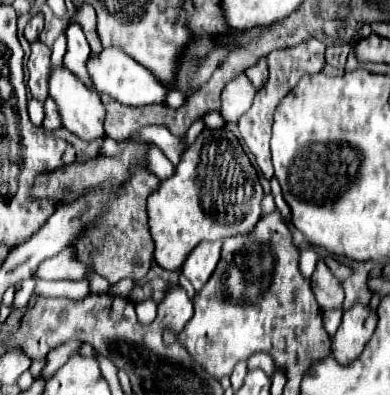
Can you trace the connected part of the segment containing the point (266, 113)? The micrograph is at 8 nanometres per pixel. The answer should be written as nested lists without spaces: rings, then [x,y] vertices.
[[[310,39],[310,41],[304,41],[300,45],[294,45],[294,47],[288,47],[288,49],[278,49],[278,51],[272,51],[268,55],[268,63],[270,63],[270,77],[268,81],[262,85],[262,89],[258,89],[256,97],[254,97],[254,105],[250,107],[250,111],[246,115],[240,117],[238,121],[238,127],[240,127],[240,133],[244,137],[244,143],[248,145],[248,149],[252,151],[254,159],[256,159],[256,165],[258,169],[262,171],[262,175],[270,181],[272,179],[272,159],[270,159],[270,129],[272,129],[272,115],[274,115],[274,109],[278,107],[278,103],[290,93],[290,89],[296,87],[298,79],[302,75],[314,75],[314,73],[320,73],[322,67],[324,67],[324,49],[326,45],[320,43],[318,39]]]

